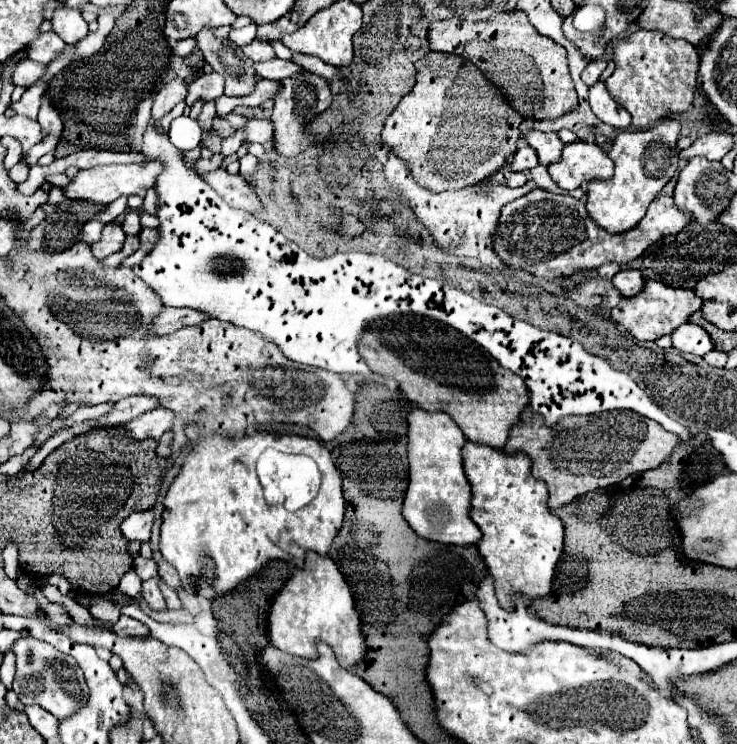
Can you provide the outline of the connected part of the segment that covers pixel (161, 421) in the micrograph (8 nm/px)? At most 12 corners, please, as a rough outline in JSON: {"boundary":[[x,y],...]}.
{"boundary":[[151,410],[121,424],[133,438],[161,438],[171,430],[175,412]]}

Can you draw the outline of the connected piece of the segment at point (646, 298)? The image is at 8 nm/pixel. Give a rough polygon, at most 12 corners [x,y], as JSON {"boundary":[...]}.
{"boundary":[[645,280],[611,310],[641,342],[657,340],[701,308],[693,290]]}

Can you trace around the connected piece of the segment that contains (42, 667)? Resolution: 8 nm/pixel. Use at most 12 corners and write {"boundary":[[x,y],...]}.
{"boundary":[[31,636],[13,644],[13,690],[57,718],[87,702],[75,658]]}

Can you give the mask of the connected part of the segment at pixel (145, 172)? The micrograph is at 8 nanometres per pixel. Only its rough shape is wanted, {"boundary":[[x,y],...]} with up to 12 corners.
{"boundary":[[163,164],[95,166],[63,190],[71,200],[111,204],[149,190]]}

